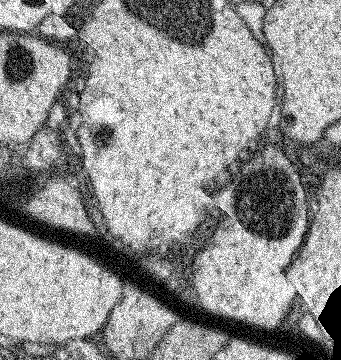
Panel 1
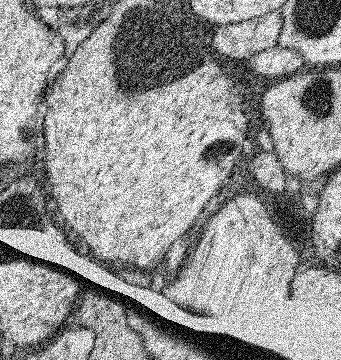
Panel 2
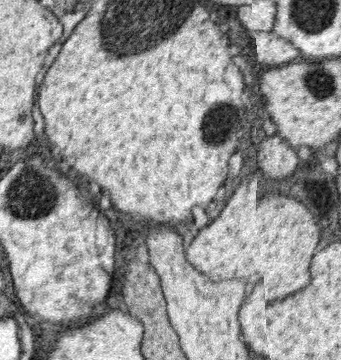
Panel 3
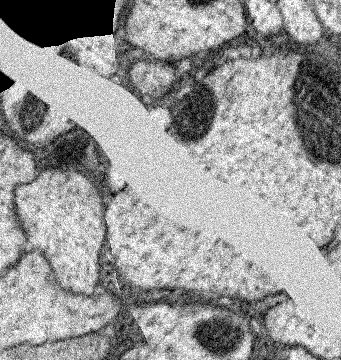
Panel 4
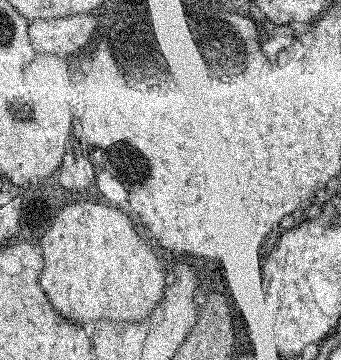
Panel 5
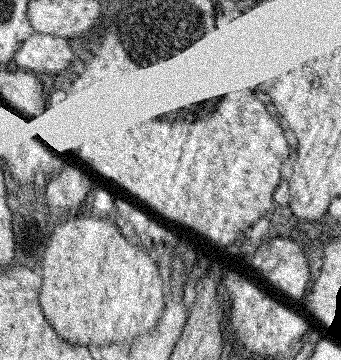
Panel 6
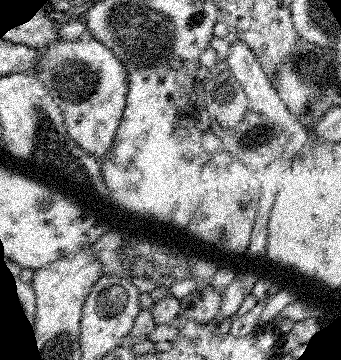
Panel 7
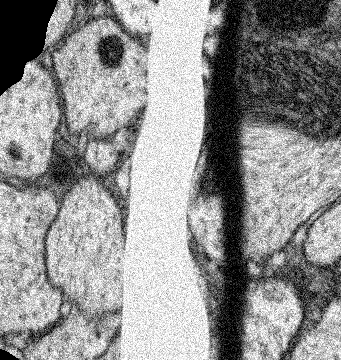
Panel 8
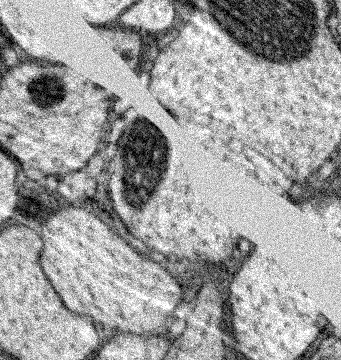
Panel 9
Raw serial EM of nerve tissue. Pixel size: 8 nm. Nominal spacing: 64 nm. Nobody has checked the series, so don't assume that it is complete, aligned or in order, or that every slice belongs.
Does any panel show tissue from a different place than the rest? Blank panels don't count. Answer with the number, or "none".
7

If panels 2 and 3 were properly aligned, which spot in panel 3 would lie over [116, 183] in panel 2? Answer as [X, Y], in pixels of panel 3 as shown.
[136, 113]

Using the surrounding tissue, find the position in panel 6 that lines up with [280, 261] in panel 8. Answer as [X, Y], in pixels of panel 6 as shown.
[268, 236]

